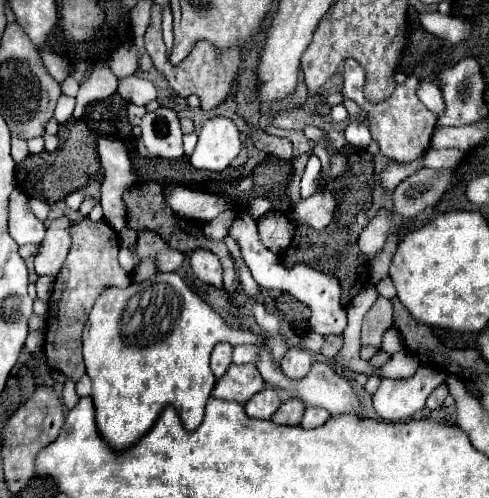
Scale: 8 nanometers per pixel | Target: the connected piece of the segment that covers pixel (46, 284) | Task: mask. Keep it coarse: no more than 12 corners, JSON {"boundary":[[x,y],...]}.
{"boundary":[[38,278],[35,283],[38,298],[48,300],[54,278]]}

